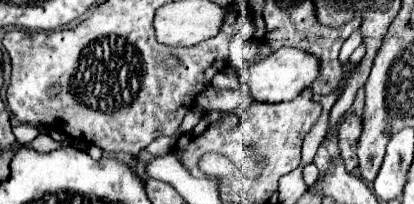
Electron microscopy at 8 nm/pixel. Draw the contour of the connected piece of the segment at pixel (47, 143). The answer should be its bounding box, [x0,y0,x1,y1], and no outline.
[28,134,68,152]

